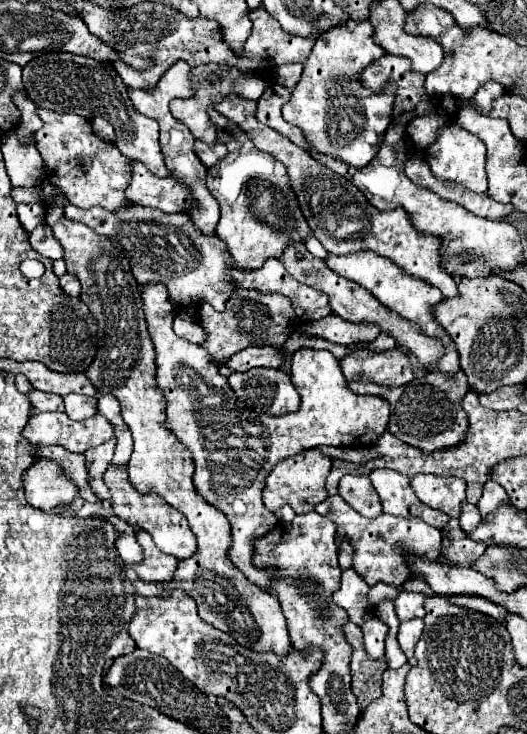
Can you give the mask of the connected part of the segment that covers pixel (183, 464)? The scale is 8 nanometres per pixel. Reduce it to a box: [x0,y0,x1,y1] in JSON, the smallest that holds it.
[46,207,292,655]

